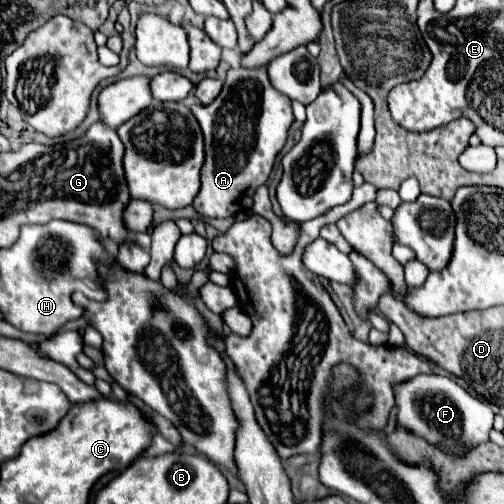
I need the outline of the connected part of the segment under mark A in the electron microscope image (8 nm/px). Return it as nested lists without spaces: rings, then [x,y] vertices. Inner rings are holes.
[[[265,66],[251,70],[231,68],[227,72],[223,90],[213,100],[213,104],[207,106],[195,104],[191,106],[191,112],[197,118],[205,138],[205,164],[201,168],[201,190],[193,200],[195,210],[207,218],[225,218],[225,216],[235,216],[241,210],[249,210],[253,204],[253,190],[267,182],[273,170],[275,156],[279,154],[279,150],[287,140],[287,130],[293,122],[289,98],[271,86]]]

